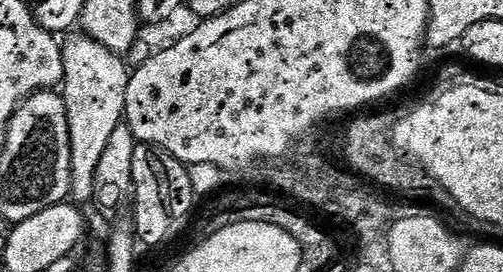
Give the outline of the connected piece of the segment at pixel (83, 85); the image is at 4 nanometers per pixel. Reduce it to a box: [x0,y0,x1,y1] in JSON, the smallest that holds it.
[61,32,131,203]

